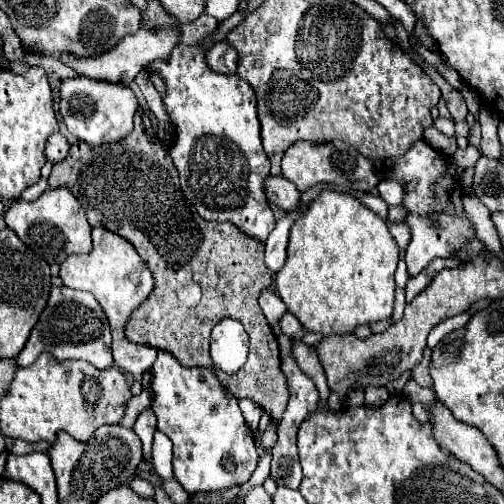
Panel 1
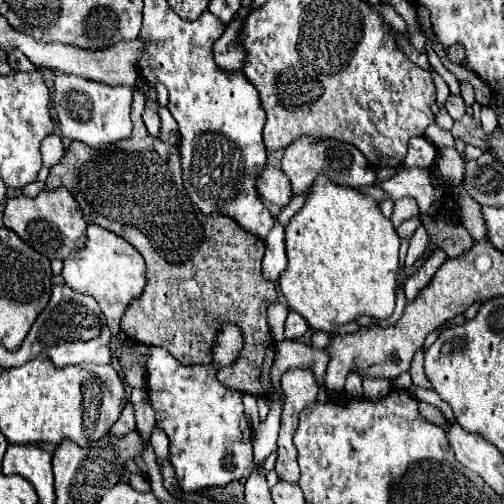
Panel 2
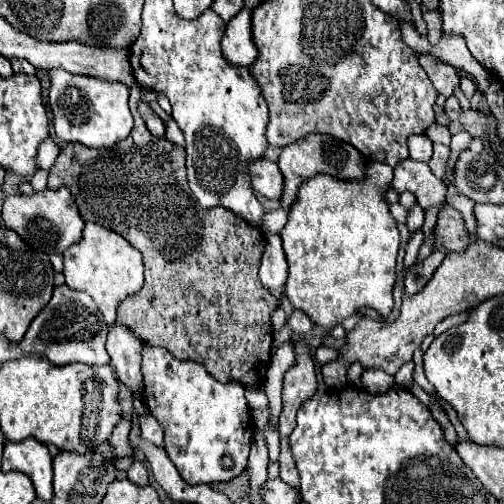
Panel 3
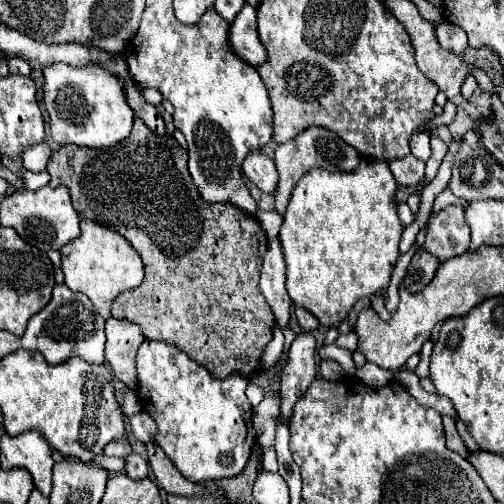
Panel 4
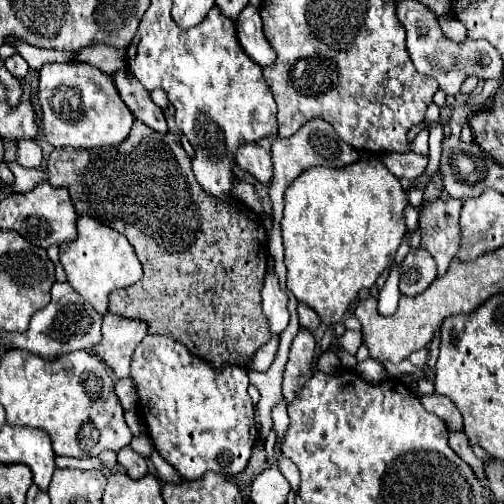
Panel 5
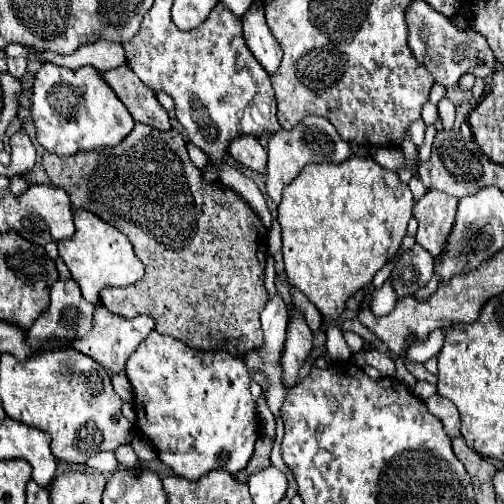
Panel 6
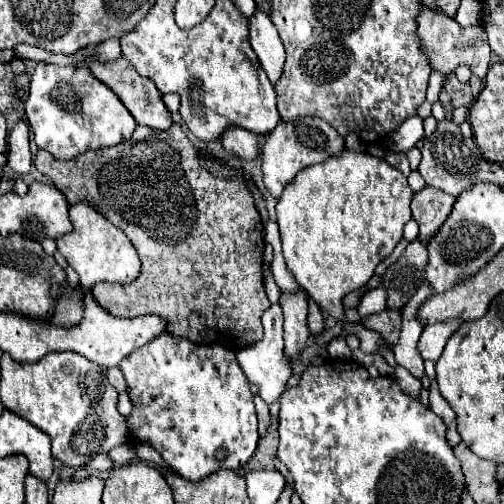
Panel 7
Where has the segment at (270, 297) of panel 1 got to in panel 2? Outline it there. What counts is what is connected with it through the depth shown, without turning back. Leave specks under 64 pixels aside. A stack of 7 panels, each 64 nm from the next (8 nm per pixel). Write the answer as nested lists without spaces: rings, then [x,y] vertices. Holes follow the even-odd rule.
[[[278,300],[268,302],[266,306],[268,306],[268,324],[272,330],[272,336],[276,342],[282,342],[284,340],[284,320],[286,320],[288,308],[284,304],[280,304]]]

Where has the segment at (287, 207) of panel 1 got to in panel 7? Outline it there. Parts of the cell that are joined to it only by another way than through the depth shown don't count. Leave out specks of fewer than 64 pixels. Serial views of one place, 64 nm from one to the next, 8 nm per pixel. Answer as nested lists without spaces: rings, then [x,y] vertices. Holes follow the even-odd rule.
[[[230,128],[228,134],[224,134],[222,146],[230,154],[238,156],[242,162],[250,162],[250,160],[256,160],[260,156],[258,136],[252,132],[244,132],[244,128]]]

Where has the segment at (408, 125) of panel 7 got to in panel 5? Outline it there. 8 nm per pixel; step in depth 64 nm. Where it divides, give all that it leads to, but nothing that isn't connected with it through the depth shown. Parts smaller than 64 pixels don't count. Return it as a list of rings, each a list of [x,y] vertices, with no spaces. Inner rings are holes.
[[[422,130],[414,140],[412,140],[412,152],[428,156],[428,130]]]

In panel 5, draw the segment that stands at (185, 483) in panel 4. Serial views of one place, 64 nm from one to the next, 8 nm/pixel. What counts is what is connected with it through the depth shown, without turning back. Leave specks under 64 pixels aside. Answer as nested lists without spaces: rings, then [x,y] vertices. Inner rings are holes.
[[[156,448],[152,450],[150,460],[152,460],[152,464],[156,466],[156,472],[158,472],[158,476],[160,476],[160,480],[162,480],[162,482],[178,484],[178,482],[182,480],[182,476],[178,474],[178,470],[176,470],[172,464],[168,464],[168,462],[166,462],[166,460],[160,456],[160,452],[158,452]]]

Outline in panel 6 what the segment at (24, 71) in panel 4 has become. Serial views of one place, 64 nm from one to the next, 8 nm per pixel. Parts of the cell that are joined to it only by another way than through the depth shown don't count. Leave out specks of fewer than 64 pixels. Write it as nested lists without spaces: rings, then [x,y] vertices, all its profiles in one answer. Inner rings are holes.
[[[8,58],[6,60],[8,64],[8,72],[16,78],[20,78],[24,72],[26,72],[26,66],[28,66],[28,60],[26,58]]]

